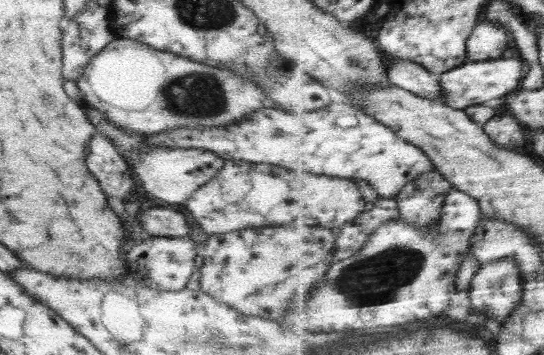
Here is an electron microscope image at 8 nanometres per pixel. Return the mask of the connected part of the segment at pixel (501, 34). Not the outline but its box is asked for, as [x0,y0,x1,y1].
[468,20,512,61]

